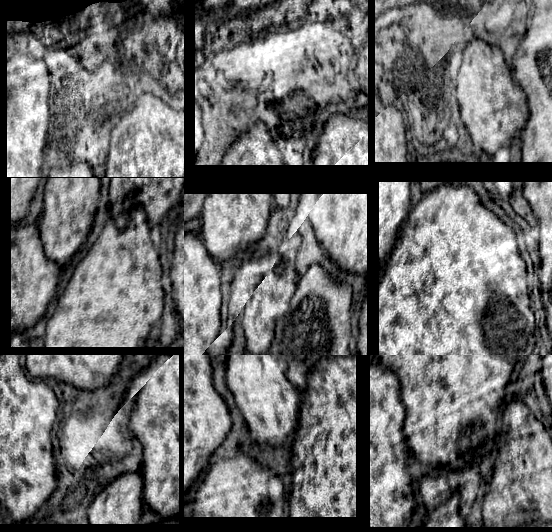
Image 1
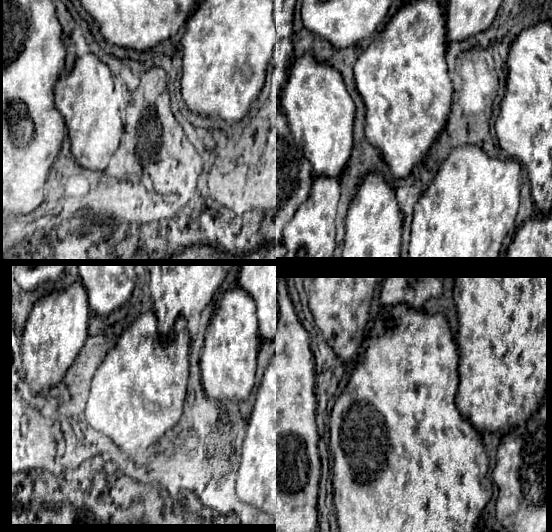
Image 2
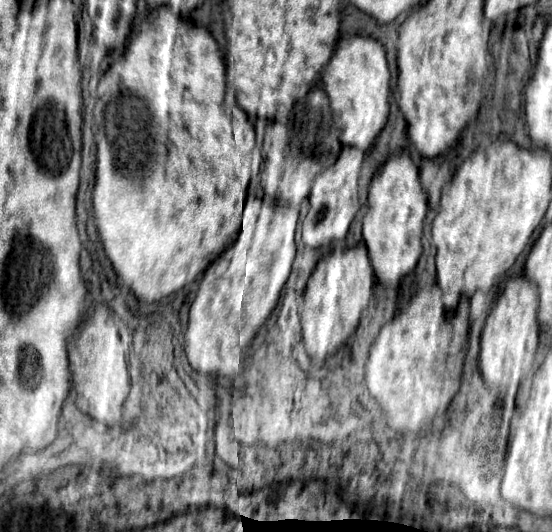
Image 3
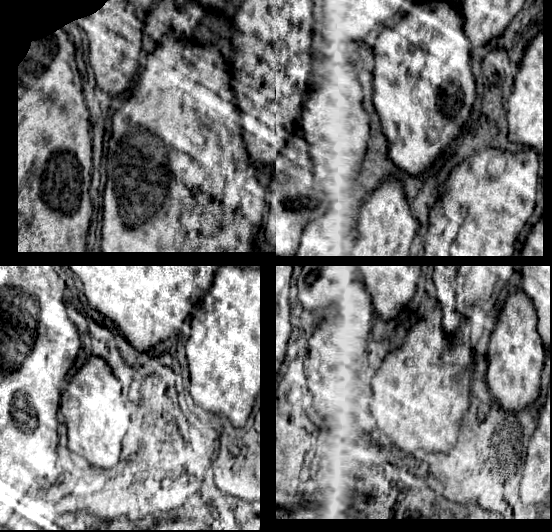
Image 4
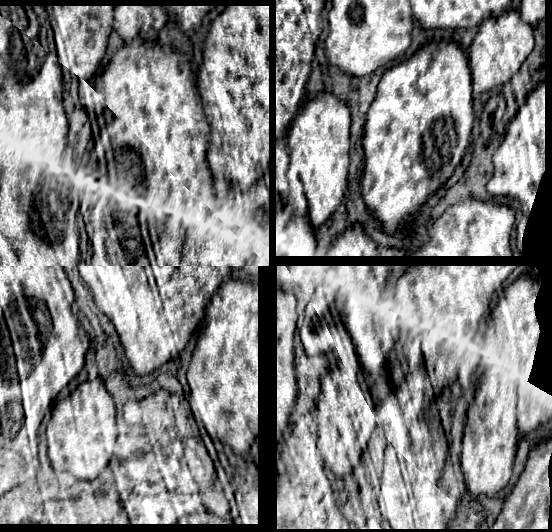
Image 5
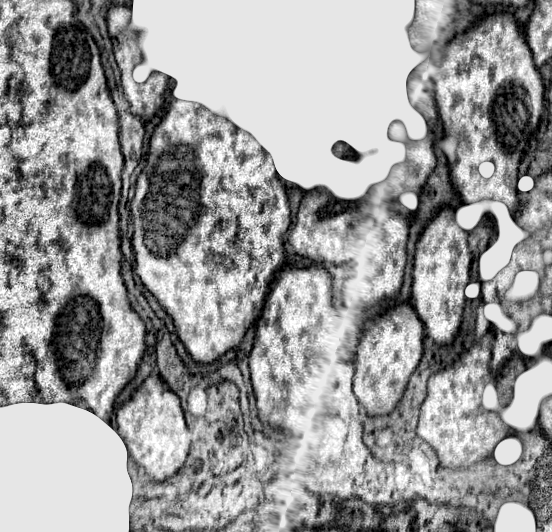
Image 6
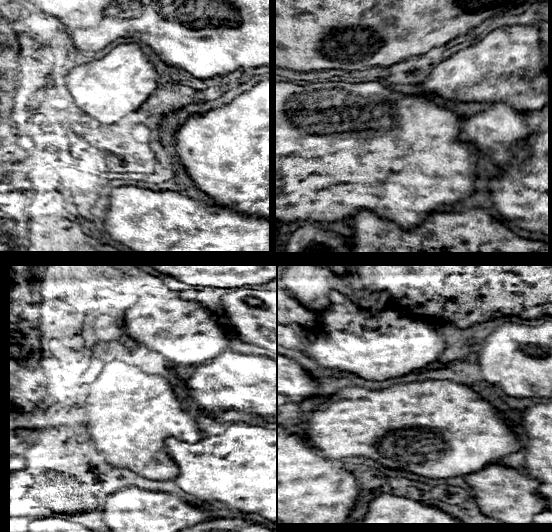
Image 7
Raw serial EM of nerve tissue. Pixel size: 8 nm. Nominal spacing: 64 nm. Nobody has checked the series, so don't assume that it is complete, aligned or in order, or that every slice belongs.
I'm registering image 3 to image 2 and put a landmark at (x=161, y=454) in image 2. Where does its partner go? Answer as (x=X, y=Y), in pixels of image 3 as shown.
(x=432, y=433)

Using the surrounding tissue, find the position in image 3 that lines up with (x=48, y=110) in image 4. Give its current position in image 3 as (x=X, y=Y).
(x=41, y=51)

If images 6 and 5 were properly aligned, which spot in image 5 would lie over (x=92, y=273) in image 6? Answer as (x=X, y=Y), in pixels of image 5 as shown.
(x=42, y=278)

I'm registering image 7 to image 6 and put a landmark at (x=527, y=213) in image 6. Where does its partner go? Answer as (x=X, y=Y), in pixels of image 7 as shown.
(x=316, y=460)

